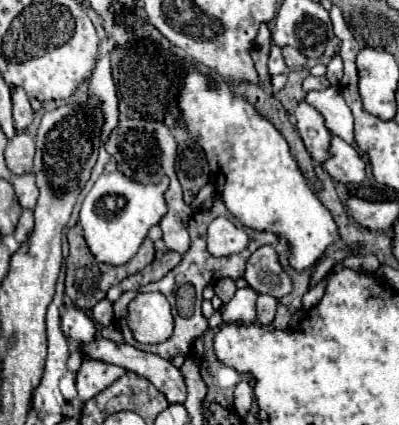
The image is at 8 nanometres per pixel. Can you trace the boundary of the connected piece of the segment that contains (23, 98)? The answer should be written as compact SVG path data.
M22 88L12 90L12 104L14 104L14 126L18 132L22 132L32 122L32 114L34 114L30 100Z

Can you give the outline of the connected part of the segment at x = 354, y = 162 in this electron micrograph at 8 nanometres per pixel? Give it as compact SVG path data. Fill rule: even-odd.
M334 136L330 142L330 160L322 168L342 184L360 184L366 178L366 164L358 150L344 142L340 136Z

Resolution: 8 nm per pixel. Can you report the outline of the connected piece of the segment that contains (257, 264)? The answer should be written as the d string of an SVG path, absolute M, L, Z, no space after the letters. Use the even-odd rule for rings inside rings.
M272 246L258 248L250 258L250 268L252 268L252 272L246 272L244 278L256 292L270 294L276 298L282 298L292 292L292 280L280 266L278 254ZM278 270L284 272L284 280L280 280L282 272L278 272Z

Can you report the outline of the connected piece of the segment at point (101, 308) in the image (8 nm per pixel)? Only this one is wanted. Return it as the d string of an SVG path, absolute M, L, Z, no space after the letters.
M100 300L96 306L94 306L94 320L100 324L100 326L108 326L112 320L114 320L114 312L112 312L112 302L110 300Z

